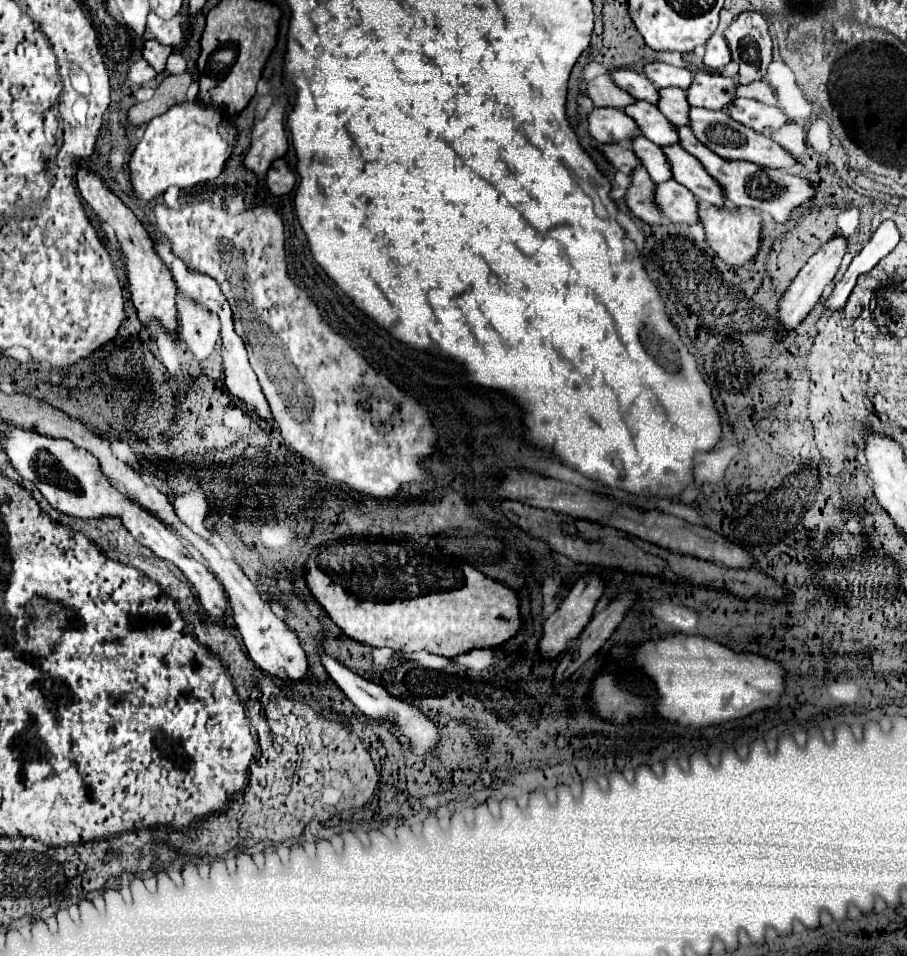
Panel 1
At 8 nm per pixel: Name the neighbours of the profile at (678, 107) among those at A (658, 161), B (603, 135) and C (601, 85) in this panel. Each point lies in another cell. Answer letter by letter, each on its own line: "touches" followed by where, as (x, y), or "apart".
A: apart
B: apart
C: apart

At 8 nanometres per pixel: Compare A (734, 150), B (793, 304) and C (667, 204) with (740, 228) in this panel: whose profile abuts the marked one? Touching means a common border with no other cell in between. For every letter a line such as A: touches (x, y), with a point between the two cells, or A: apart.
A: apart
B: apart
C: touches (698, 212)

